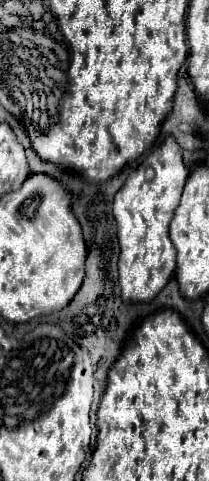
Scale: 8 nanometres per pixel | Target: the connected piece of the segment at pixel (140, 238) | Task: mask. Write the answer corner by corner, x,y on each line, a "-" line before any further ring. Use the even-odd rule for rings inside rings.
168,137
138,165
138,169
134,169
134,173
130,173
124,187
116,193
112,213
116,213
118,223
118,281
124,303
150,303
174,275
176,251
168,227
186,179
188,167
182,163
182,151
174,137

